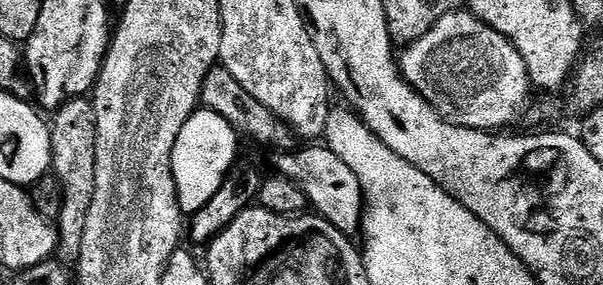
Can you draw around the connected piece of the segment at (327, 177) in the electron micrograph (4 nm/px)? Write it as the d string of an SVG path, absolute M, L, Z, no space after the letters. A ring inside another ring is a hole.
M328 147L320 148L282 152L278 156L276 172L303 187L310 206L339 232L350 239L356 238L356 233L358 236L362 232L365 212L365 195L361 191L361 184L355 171L351 171L351 167L347 167L339 155L335 155Z

